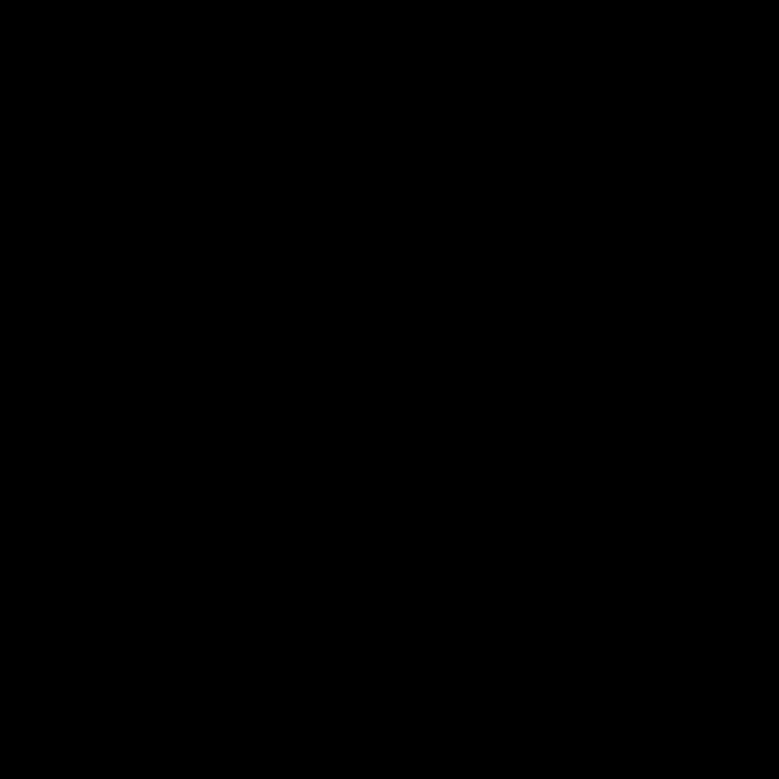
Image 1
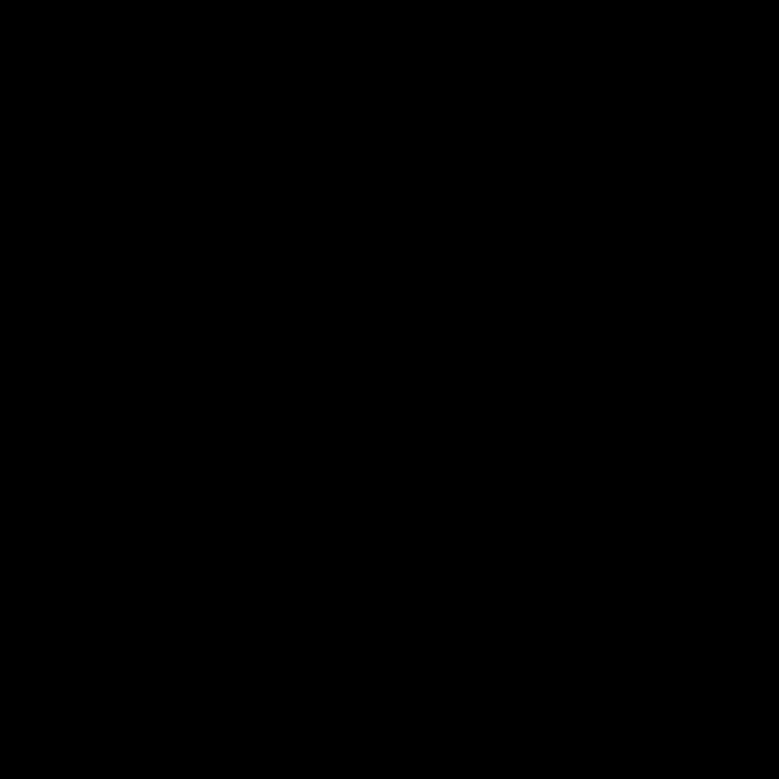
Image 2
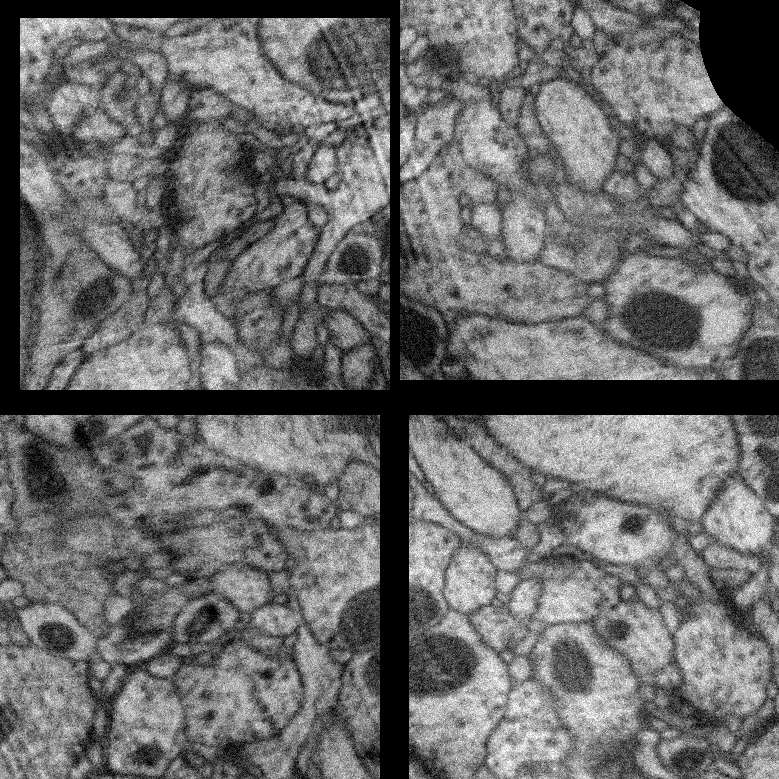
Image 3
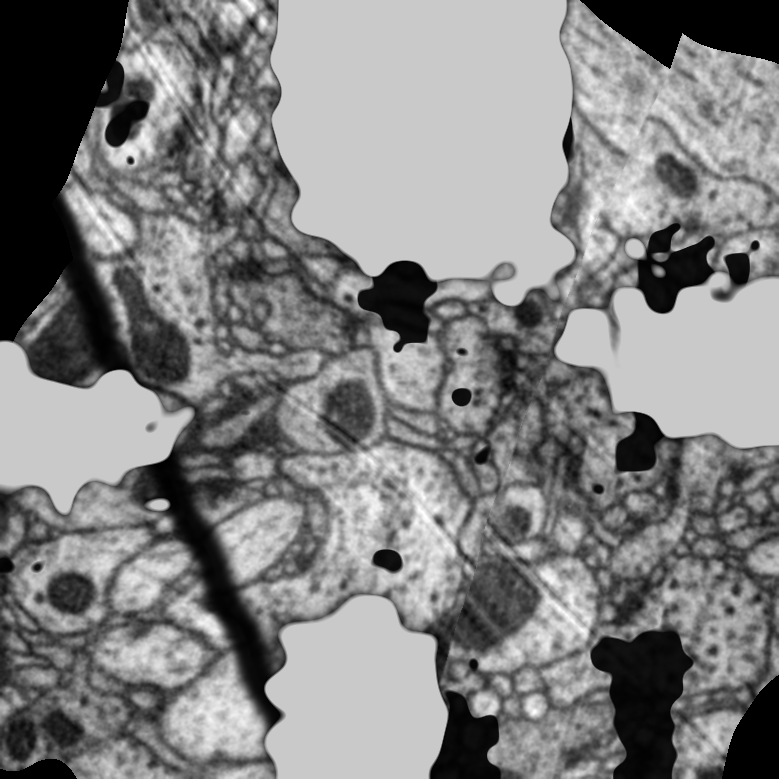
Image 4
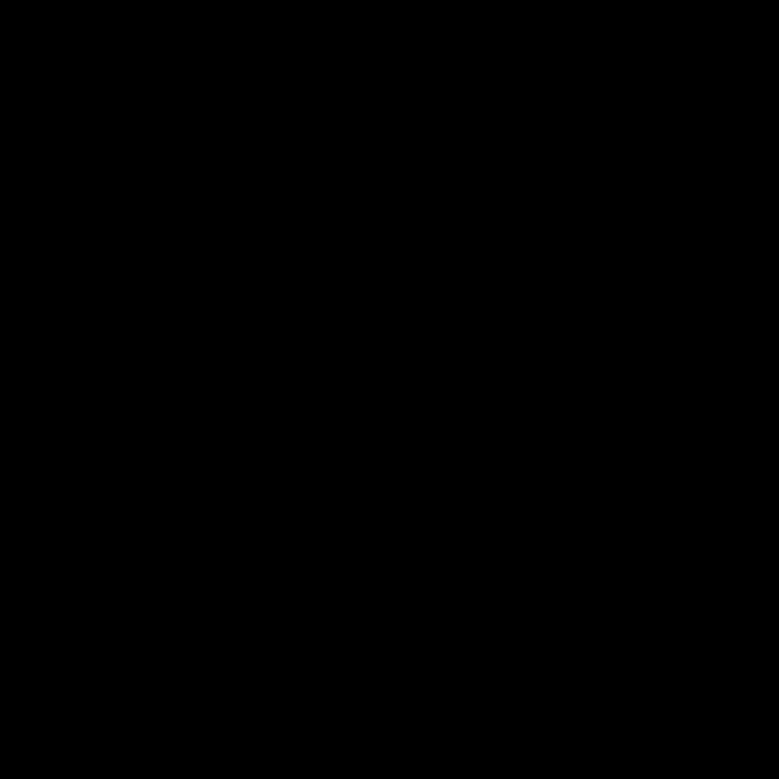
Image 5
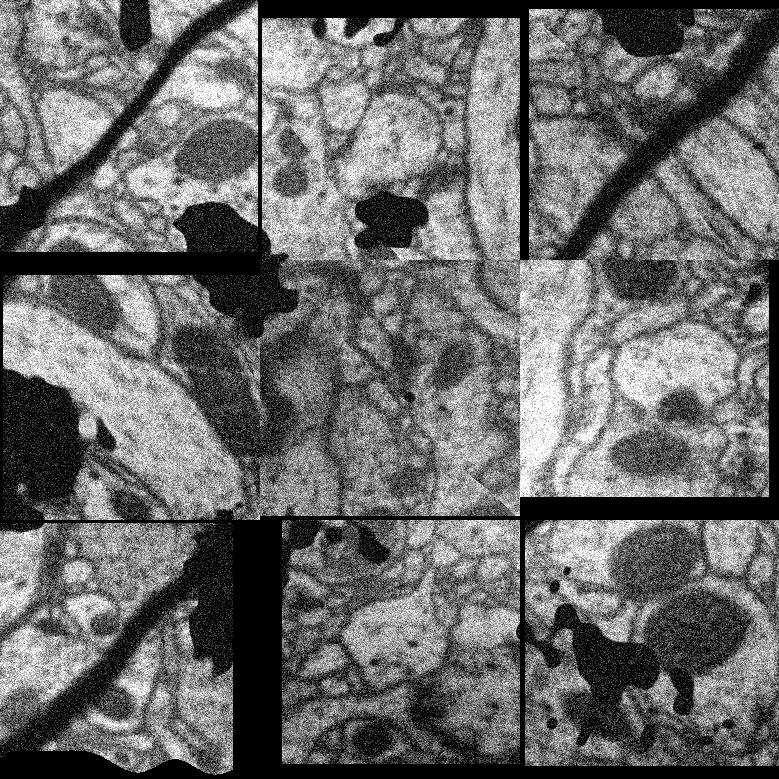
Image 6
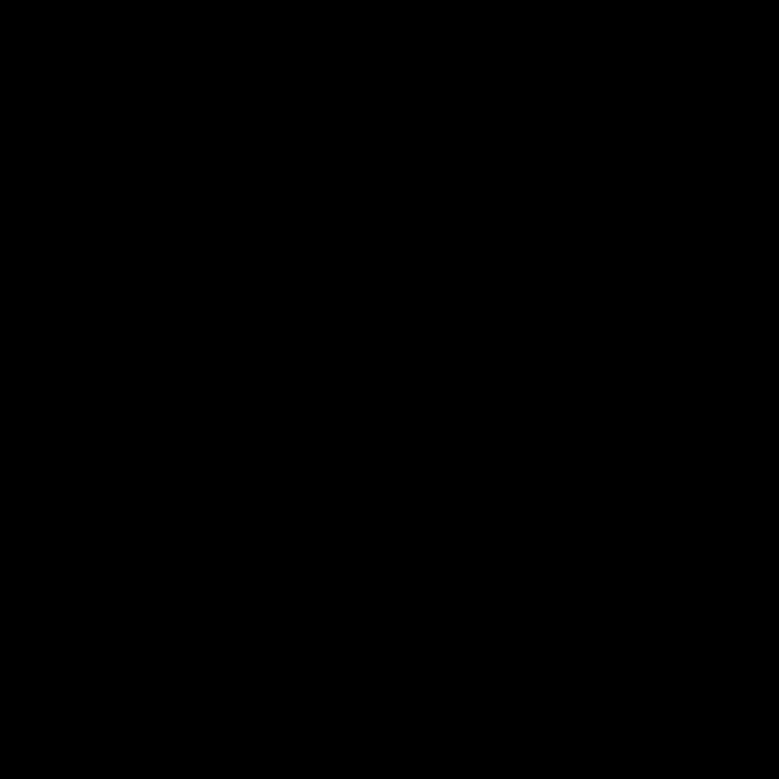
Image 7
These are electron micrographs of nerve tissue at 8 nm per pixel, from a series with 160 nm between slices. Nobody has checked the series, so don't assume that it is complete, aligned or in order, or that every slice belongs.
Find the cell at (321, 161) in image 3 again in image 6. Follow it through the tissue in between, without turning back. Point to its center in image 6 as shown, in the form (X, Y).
(329, 658)

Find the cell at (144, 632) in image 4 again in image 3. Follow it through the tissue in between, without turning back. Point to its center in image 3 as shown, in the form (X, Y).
(738, 519)

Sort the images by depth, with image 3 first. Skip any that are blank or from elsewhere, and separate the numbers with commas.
3, 6, 4

